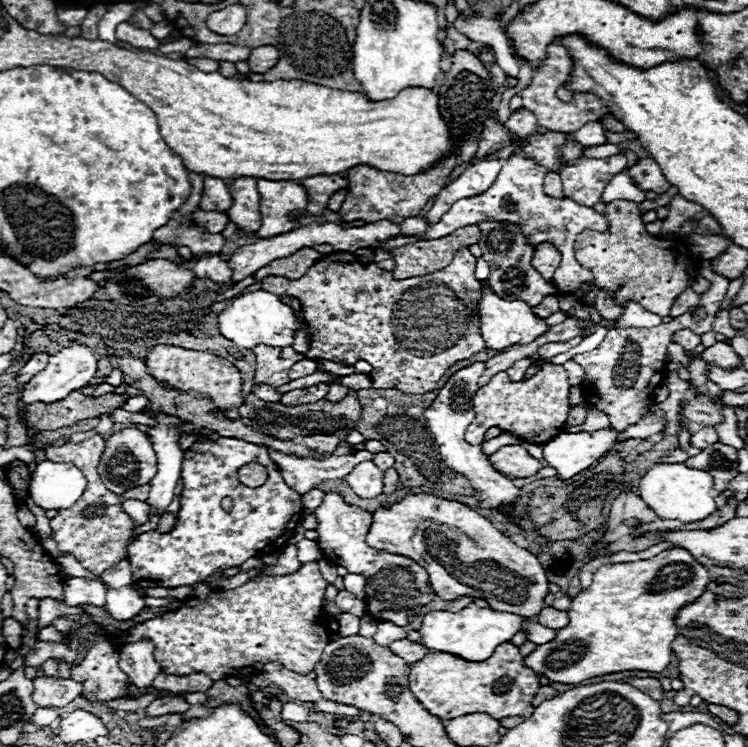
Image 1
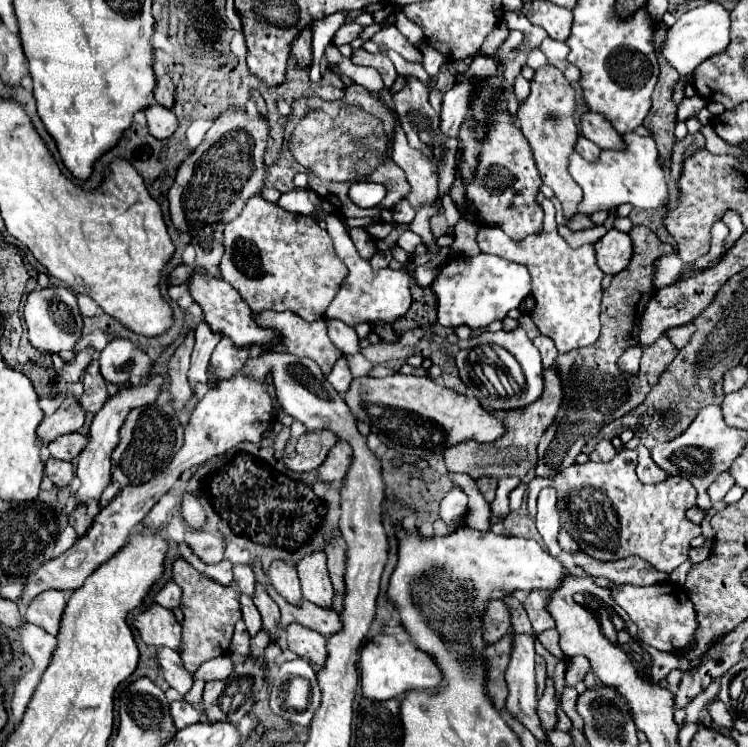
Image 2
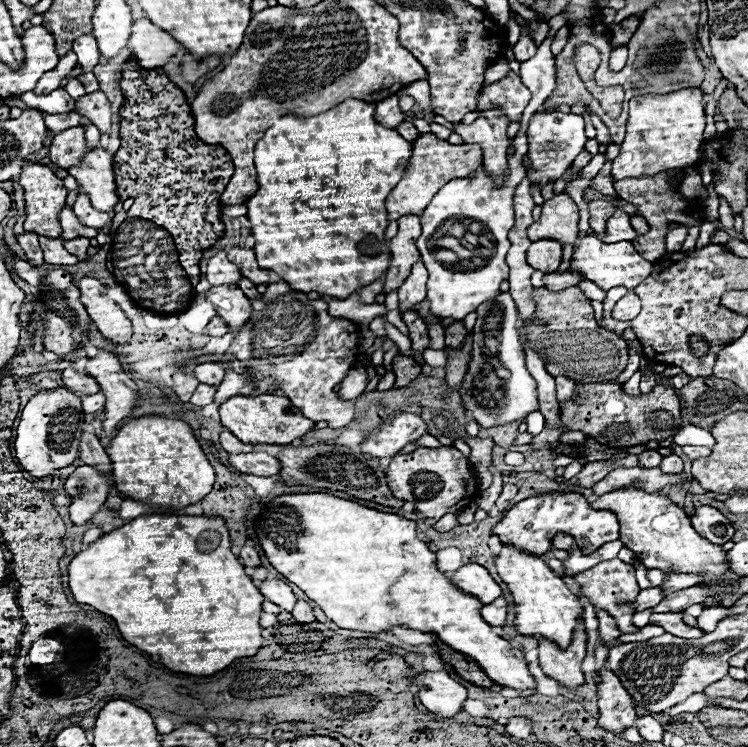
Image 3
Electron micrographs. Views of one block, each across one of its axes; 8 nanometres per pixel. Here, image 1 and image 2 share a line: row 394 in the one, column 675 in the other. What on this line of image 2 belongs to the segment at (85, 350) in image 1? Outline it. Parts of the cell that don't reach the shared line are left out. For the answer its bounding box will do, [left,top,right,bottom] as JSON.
[662,2,730,76]

